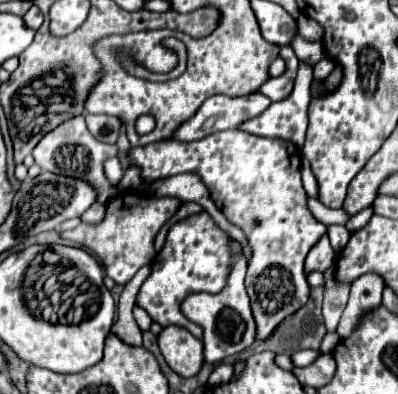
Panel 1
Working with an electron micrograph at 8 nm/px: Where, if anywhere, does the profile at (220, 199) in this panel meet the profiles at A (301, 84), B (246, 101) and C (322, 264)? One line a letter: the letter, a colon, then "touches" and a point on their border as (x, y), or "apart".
A: touches (271, 137)
B: touches (217, 131)
C: touches (309, 252)

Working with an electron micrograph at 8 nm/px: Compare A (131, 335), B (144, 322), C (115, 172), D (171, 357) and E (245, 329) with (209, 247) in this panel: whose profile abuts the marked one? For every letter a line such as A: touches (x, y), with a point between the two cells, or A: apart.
A: touches (143, 283)
B: touches (145, 310)
C: apart
D: touches (184, 328)
E: touches (207, 292)

